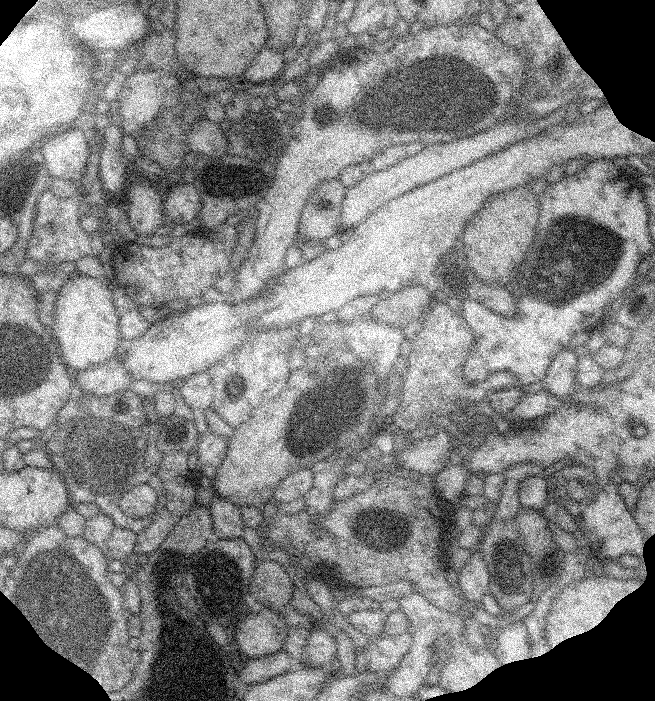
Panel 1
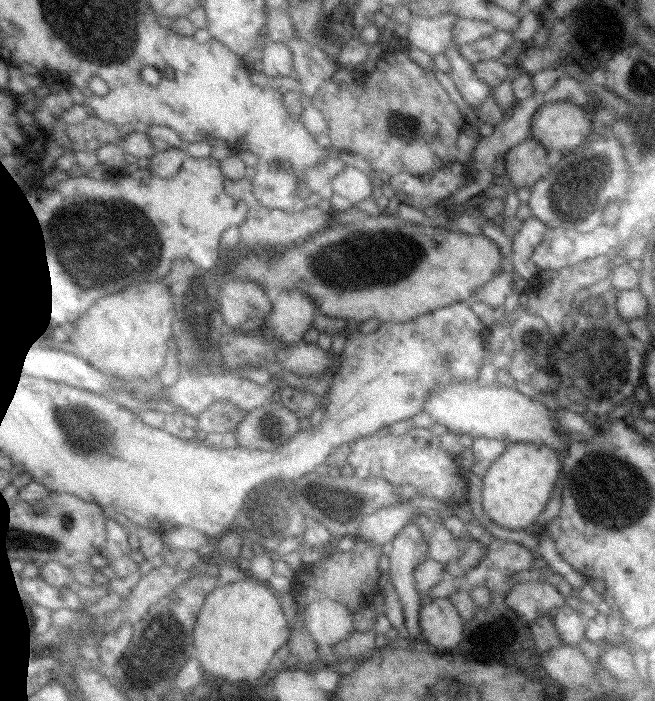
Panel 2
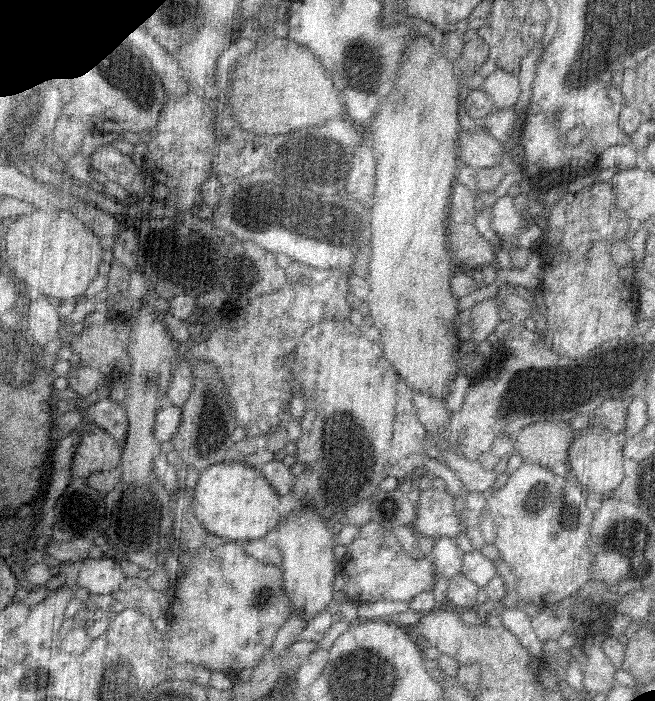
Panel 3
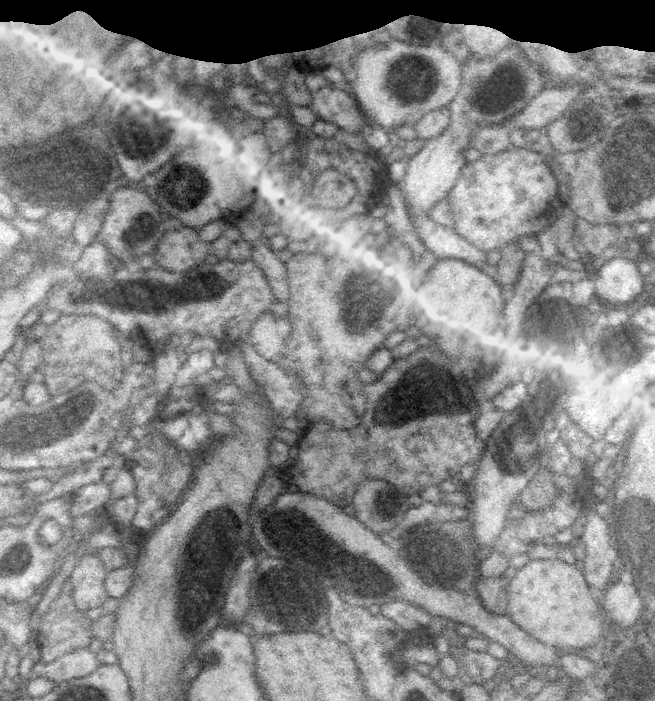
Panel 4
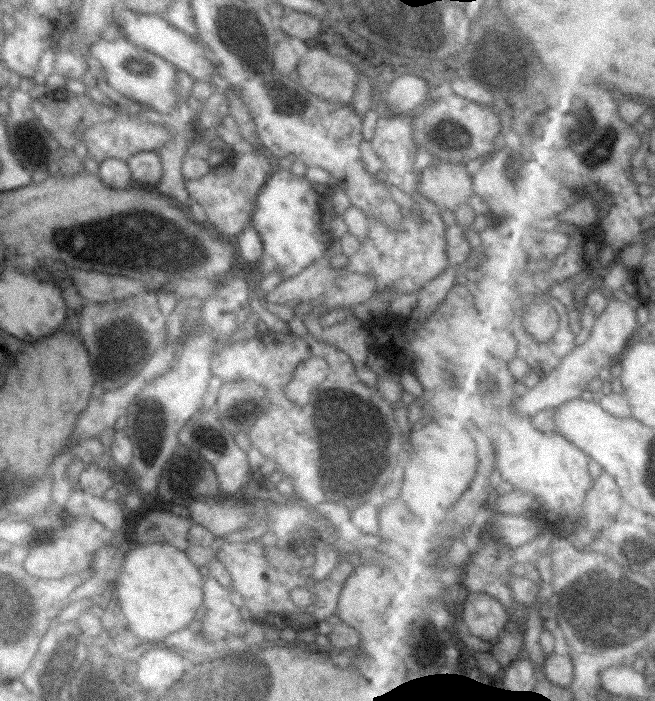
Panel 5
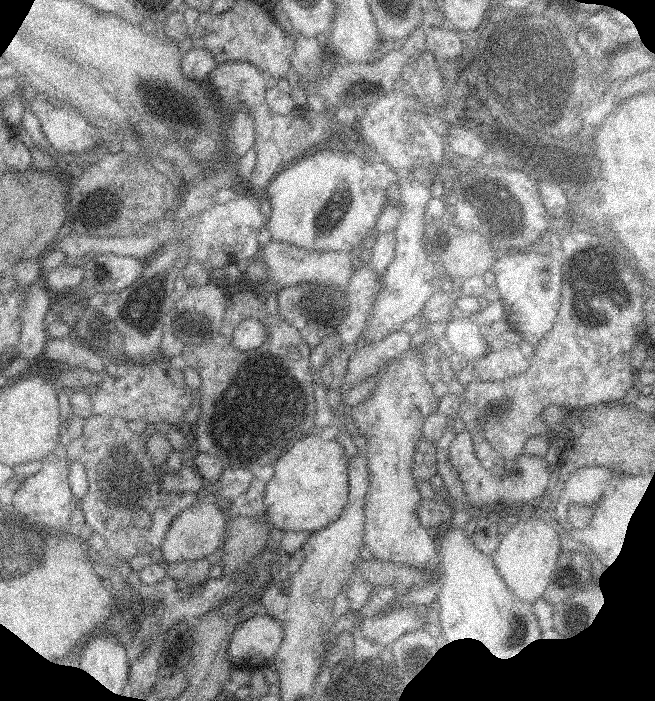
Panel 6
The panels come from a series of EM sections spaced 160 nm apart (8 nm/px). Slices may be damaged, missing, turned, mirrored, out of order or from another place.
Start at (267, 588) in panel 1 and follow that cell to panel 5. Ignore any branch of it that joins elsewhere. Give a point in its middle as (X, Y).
(447, 186)

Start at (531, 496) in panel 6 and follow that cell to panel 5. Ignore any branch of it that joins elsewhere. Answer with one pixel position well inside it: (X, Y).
(613, 327)

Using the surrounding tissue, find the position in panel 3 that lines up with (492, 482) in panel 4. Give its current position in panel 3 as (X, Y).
(158, 339)

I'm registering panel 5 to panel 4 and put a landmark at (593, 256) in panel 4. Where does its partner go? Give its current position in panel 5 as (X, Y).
(510, 590)

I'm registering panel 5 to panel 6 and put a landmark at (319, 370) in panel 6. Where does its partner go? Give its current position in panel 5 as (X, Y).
(380, 374)

